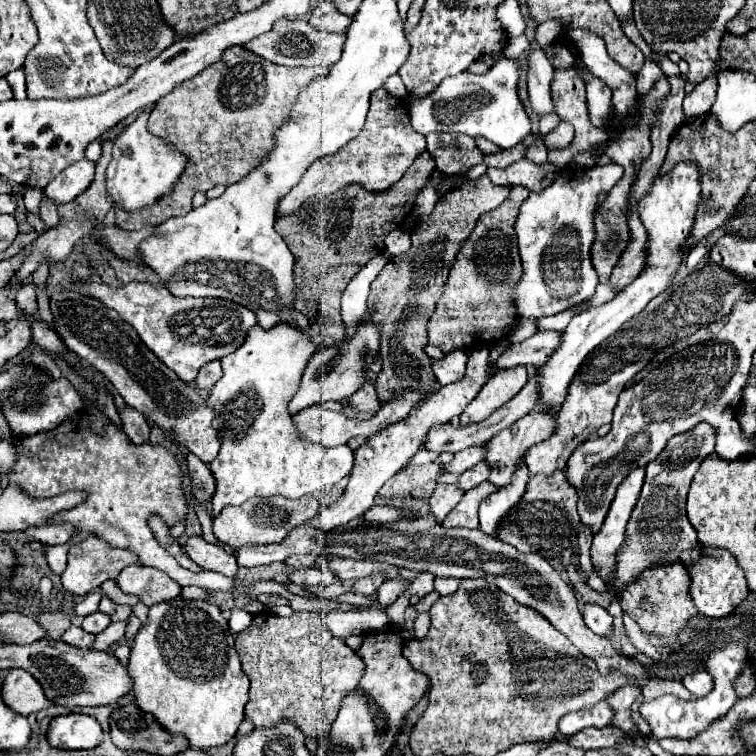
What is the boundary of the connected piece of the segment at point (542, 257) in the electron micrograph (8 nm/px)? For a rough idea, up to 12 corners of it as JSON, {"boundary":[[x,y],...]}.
{"boundary":[[617,164],[560,175],[521,206],[519,318],[595,294],[597,196]]}

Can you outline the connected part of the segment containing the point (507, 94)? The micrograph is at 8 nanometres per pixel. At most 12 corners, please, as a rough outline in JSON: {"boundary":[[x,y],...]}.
{"boundary":[[519,66],[445,78],[411,98],[419,134],[483,136],[501,150],[531,132]]}

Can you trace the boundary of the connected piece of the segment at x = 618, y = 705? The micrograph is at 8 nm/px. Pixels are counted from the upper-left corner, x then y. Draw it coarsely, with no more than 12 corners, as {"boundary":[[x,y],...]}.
{"boundary":[[621,686],[607,698],[613,710],[611,726],[637,734],[631,704],[641,690]]}

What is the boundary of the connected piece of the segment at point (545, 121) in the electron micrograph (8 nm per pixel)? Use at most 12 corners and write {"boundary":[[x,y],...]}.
{"boundary":[[557,114],[541,116],[539,132],[549,134],[561,120]]}

